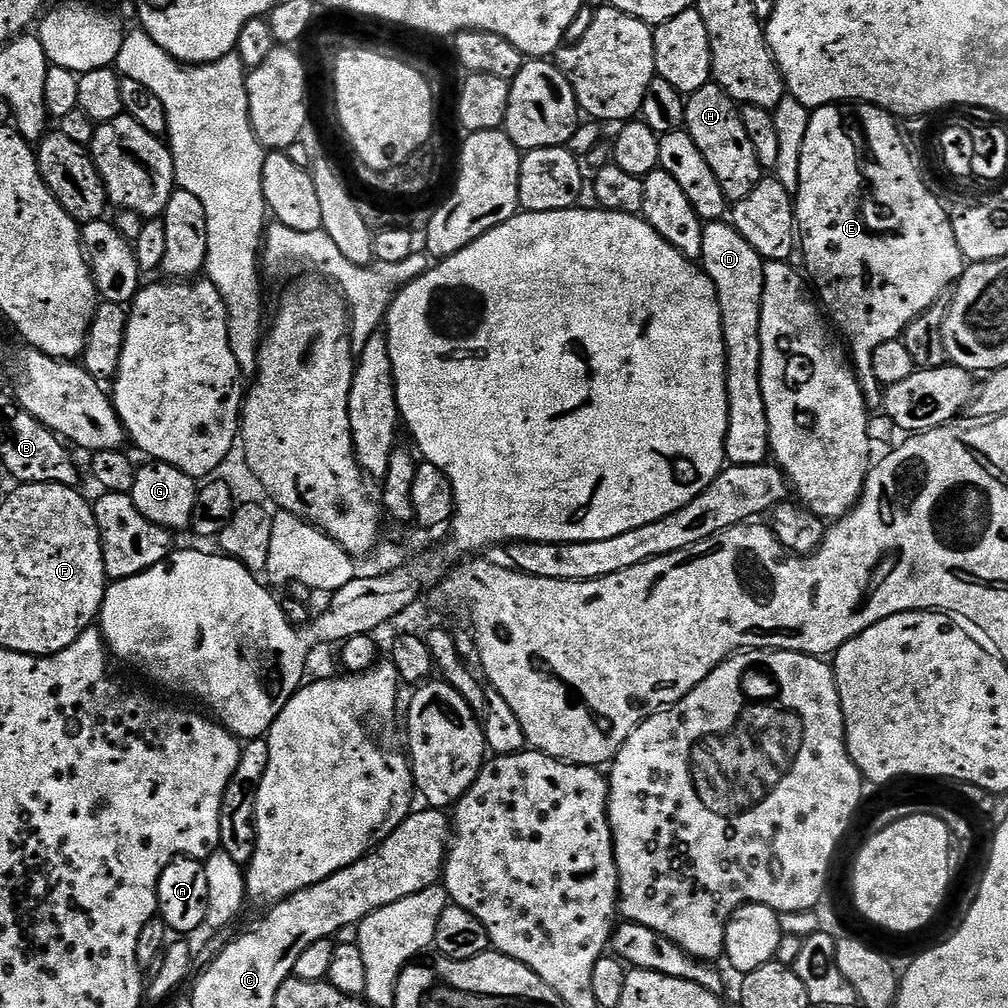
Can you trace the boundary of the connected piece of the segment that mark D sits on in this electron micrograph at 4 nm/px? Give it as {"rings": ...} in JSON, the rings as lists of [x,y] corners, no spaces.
{"rings":[[[724,220],[704,224],[700,260],[718,294],[724,327],[724,349],[728,359],[728,429],[724,435],[724,455],[729,465],[738,468],[762,464],[770,456],[770,426],[766,418],[766,402],[762,398],[760,377],[760,323],[766,262],[757,254],[754,246],[750,246],[750,242],[746,242],[737,229]]]}

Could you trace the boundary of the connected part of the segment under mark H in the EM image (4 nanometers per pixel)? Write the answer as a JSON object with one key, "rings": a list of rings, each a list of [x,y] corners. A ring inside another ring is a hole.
{"rings":[[[709,82],[702,86],[702,90],[691,93],[685,99],[683,131],[694,138],[694,146],[698,146],[710,170],[714,170],[714,178],[718,178],[722,194],[729,202],[746,198],[746,194],[758,186],[762,169],[758,154],[754,154],[754,146],[746,134],[746,126],[742,126],[740,108],[730,94],[726,94],[726,90],[719,88],[715,82]]]}

